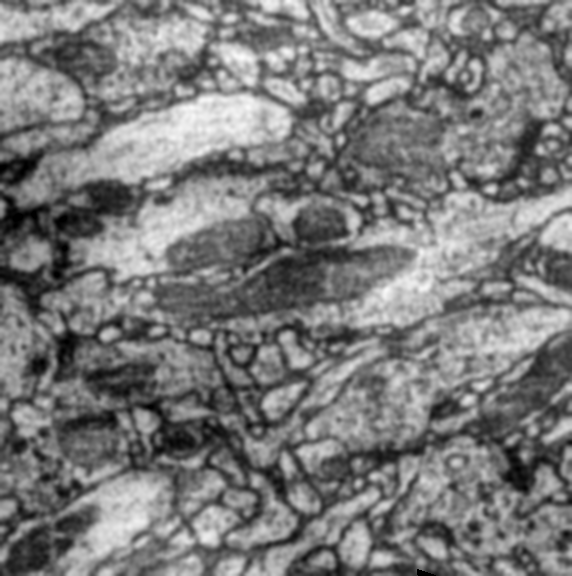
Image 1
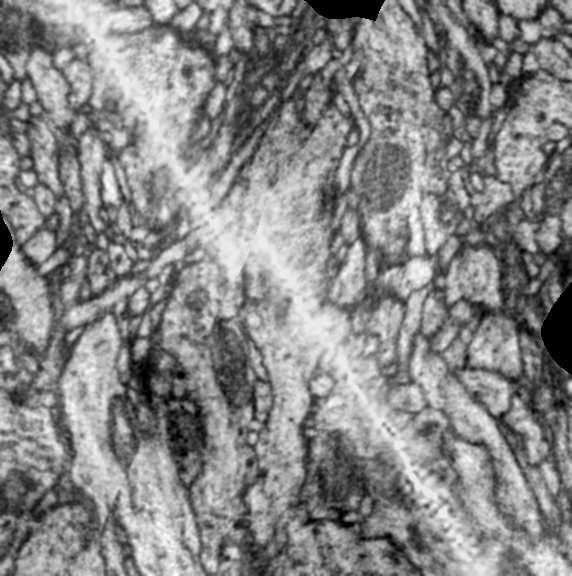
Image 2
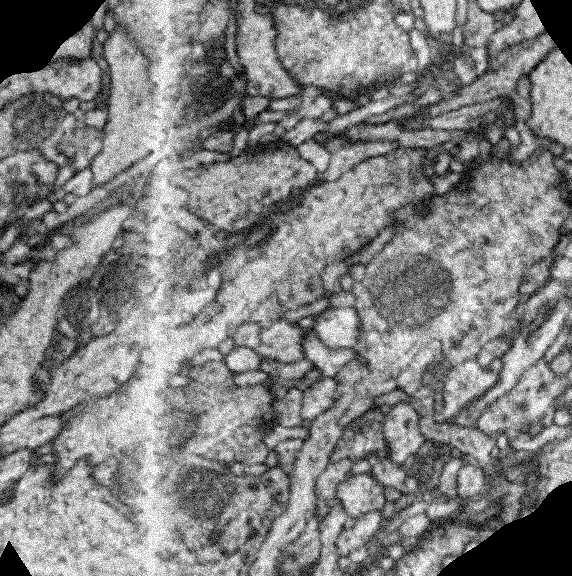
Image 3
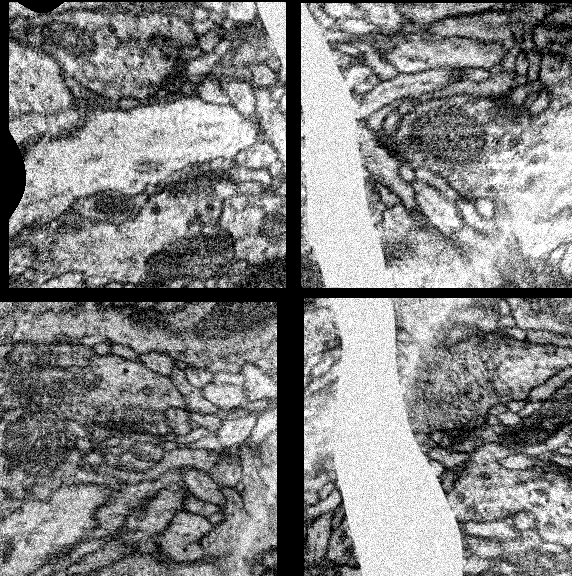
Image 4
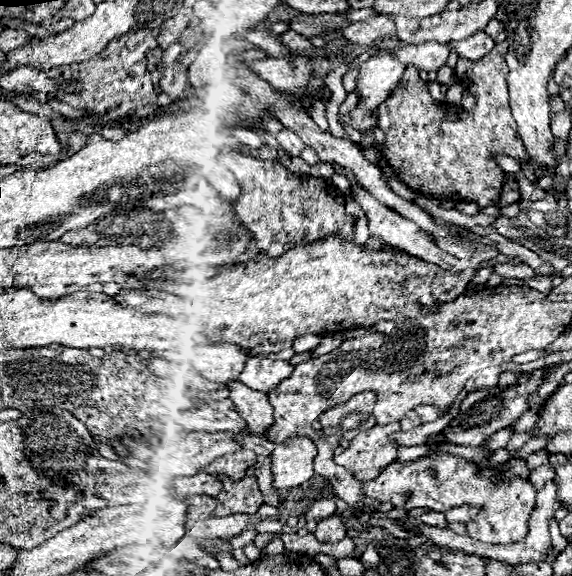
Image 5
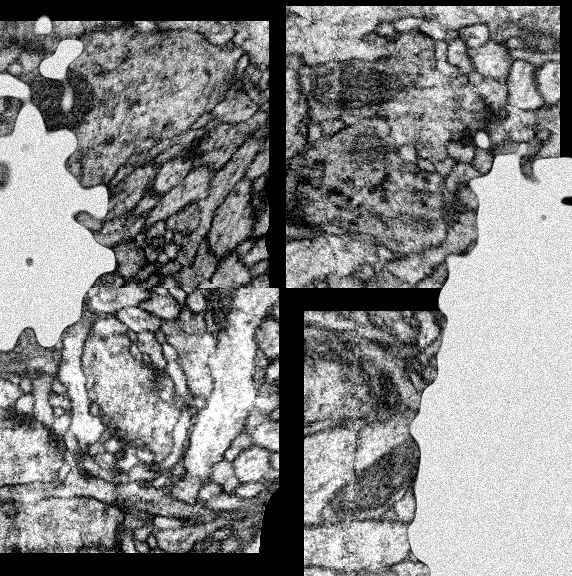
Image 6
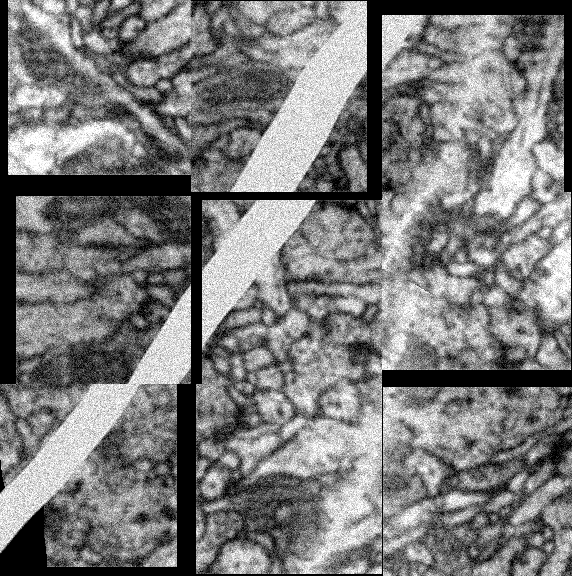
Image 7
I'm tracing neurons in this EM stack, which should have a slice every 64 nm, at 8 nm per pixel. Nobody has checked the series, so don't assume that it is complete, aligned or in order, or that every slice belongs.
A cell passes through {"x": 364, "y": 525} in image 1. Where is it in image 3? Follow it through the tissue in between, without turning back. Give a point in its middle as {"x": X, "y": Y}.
{"x": 465, "y": 383}

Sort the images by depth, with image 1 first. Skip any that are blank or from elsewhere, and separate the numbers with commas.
1, 4, 2, 5, 3, 6, 7

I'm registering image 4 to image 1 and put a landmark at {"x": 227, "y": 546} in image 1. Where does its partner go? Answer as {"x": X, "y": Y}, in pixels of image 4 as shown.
{"x": 199, "y": 550}

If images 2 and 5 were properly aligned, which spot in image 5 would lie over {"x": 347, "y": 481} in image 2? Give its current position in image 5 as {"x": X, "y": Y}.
{"x": 32, "y": 390}

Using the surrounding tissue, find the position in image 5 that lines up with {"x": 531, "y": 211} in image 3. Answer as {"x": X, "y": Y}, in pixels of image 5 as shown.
{"x": 518, "y": 329}

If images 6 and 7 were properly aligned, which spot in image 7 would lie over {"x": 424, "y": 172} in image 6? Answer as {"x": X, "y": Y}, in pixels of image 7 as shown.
{"x": 162, "y": 474}

